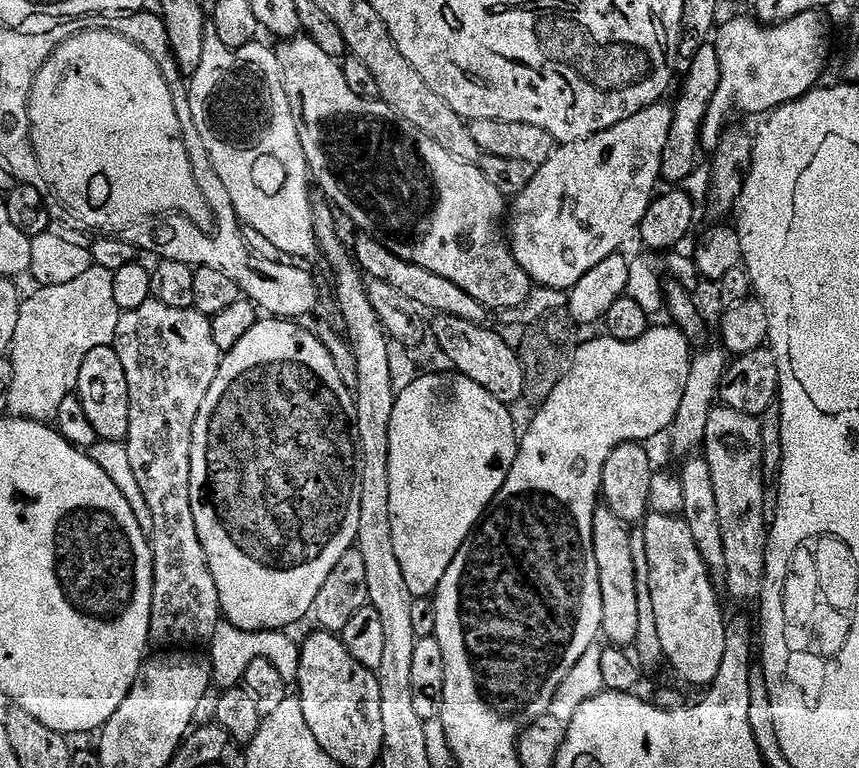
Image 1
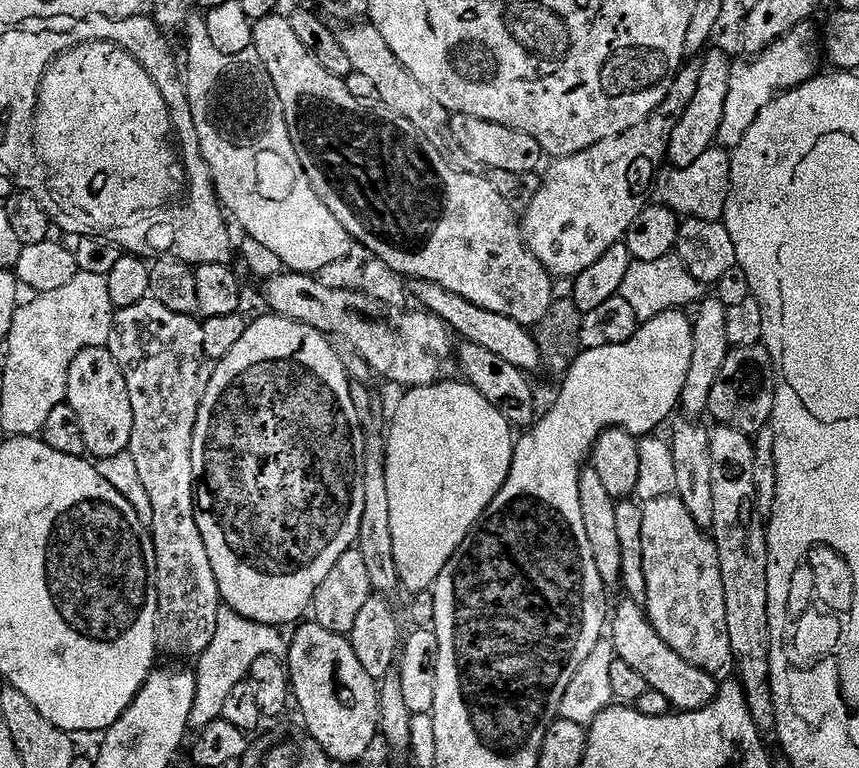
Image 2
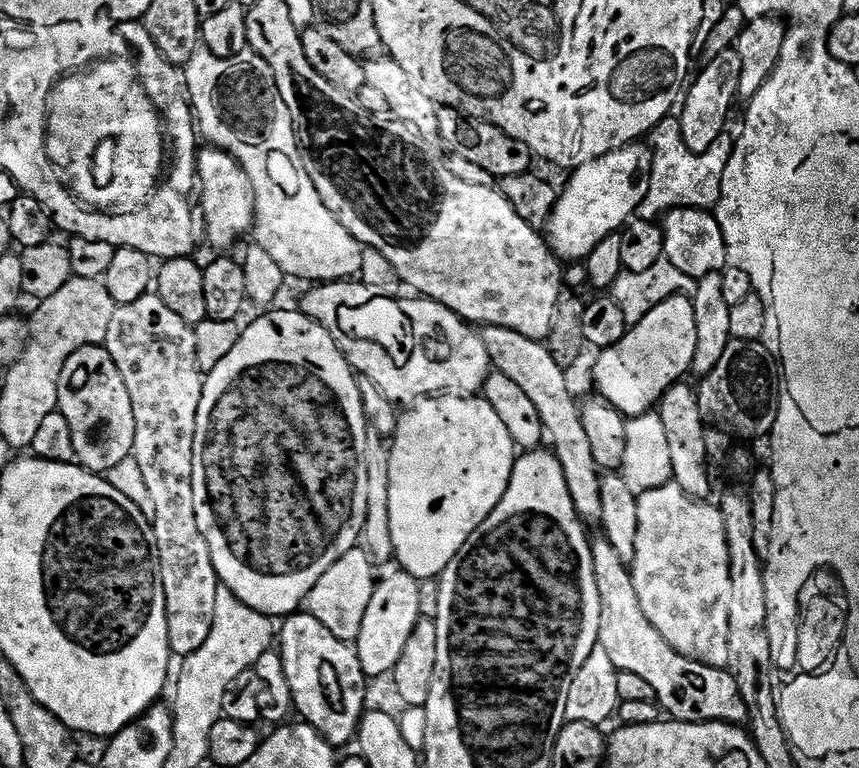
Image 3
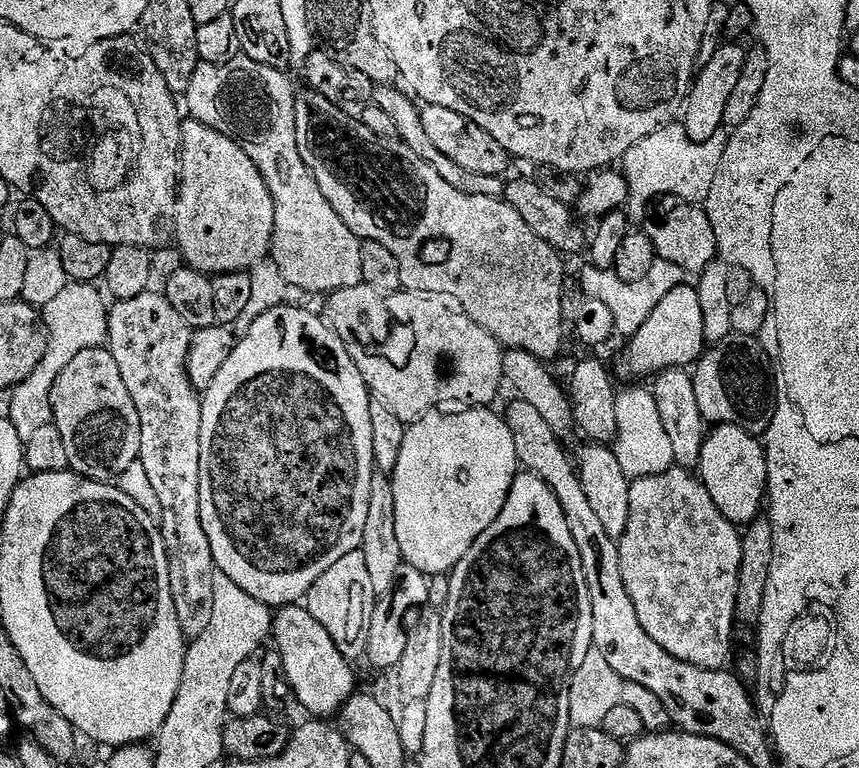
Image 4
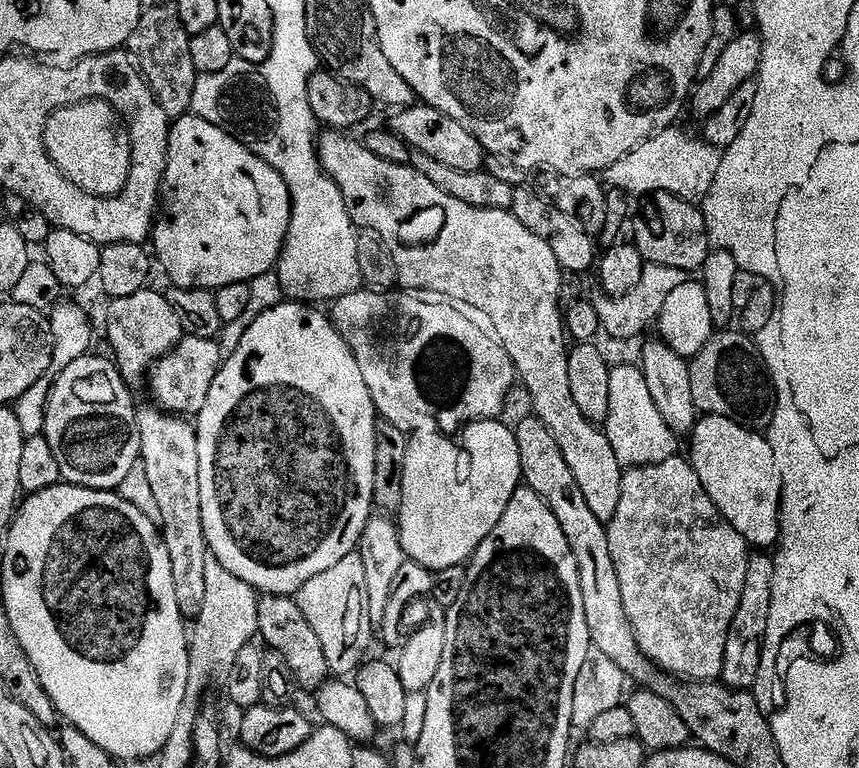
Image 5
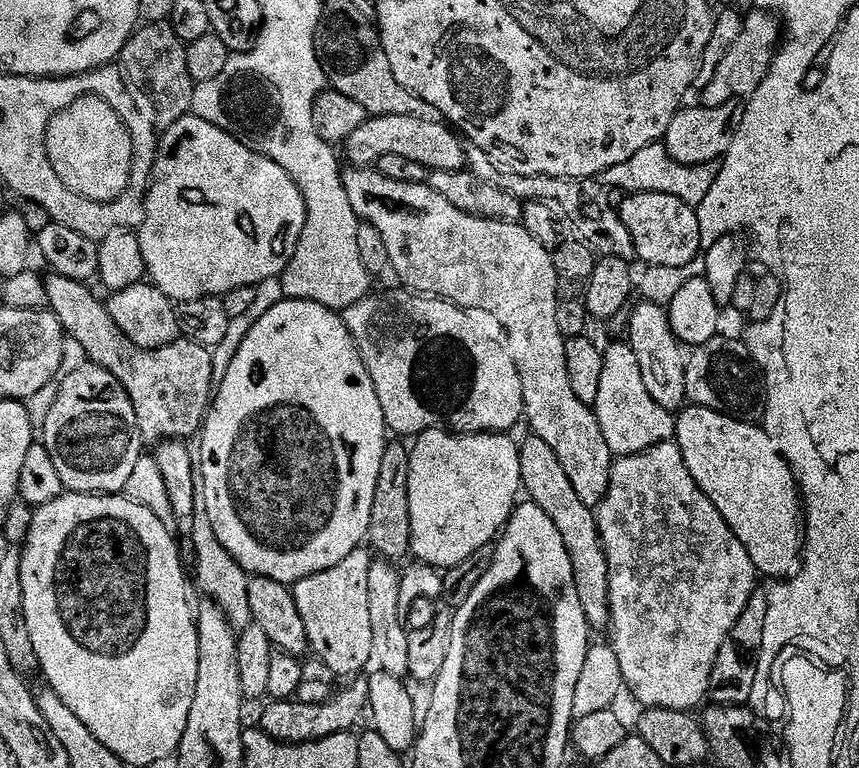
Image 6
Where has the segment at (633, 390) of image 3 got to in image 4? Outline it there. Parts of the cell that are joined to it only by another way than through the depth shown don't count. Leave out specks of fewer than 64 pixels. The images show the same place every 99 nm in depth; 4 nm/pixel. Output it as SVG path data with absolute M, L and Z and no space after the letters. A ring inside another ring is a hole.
M688 282L678 285L676 289L670 291L670 294L666 294L646 319L645 325L627 341L628 349L624 352L625 374L651 377L653 374L684 370L695 365L706 351L703 321L699 291Z

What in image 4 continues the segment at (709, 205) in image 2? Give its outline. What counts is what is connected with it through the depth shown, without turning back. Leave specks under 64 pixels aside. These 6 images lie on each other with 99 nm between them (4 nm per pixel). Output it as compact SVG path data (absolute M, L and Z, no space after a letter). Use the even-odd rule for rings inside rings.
M673 122L635 144L622 161L622 175L628 188L624 211L629 225L641 227L652 204L665 196L685 203L702 204L706 201L714 177L718 174L718 166L722 166L722 154L728 145L728 137L729 133L721 130L714 134L714 138L706 138L706 142L694 142L690 134L686 134L683 123Z

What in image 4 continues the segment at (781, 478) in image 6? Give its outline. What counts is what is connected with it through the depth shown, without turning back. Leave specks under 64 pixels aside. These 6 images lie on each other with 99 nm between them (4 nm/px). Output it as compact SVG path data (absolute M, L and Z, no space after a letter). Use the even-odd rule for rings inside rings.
M722 424L713 427L705 435L698 475L714 506L718 506L718 510L726 514L756 514L765 507L768 491L768 457L765 445L738 426Z

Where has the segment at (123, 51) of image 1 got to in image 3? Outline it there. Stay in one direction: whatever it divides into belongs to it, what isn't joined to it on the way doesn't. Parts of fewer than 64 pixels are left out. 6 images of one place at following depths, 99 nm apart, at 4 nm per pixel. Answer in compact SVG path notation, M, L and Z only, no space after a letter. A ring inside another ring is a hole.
M101 60L79 72L71 73L56 83L48 99L48 123L46 125L48 156L53 164L71 172L89 172L94 167L92 155L100 148L103 140L113 140L111 168L116 172L114 194L102 204L116 206L118 210L132 210L144 202L152 184L161 183L166 152L166 128L161 113L150 102L148 92L140 83L139 75L127 60Z

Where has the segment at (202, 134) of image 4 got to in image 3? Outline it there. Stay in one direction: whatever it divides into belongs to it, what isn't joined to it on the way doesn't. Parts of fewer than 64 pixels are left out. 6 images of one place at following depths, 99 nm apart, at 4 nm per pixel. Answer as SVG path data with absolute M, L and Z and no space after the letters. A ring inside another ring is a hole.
M211 146L205 147L196 157L196 175L198 177L198 204L204 207L204 220L202 216L202 232L208 235L208 240L220 250L228 250L239 236L244 236L253 231L256 222L256 199L250 178L242 170L242 166L228 152Z

